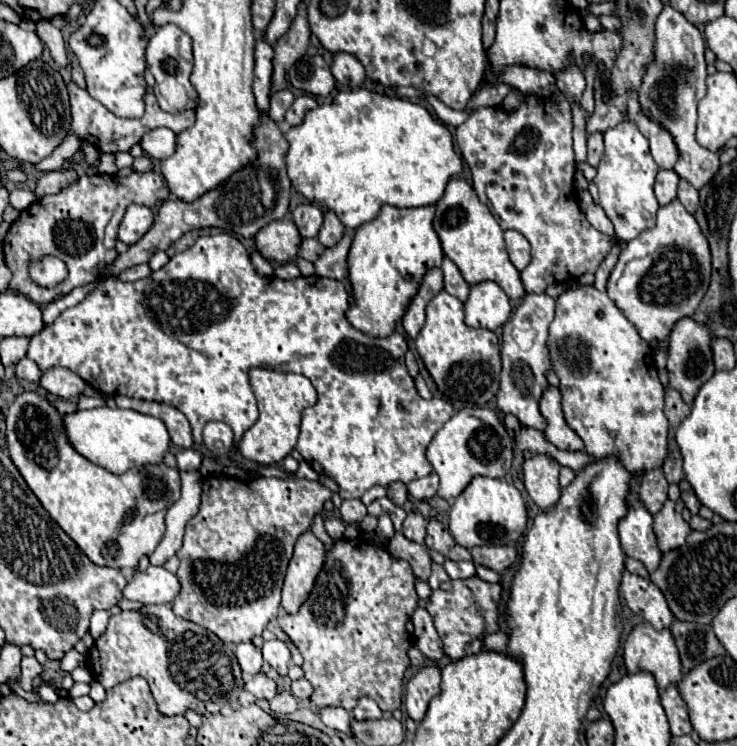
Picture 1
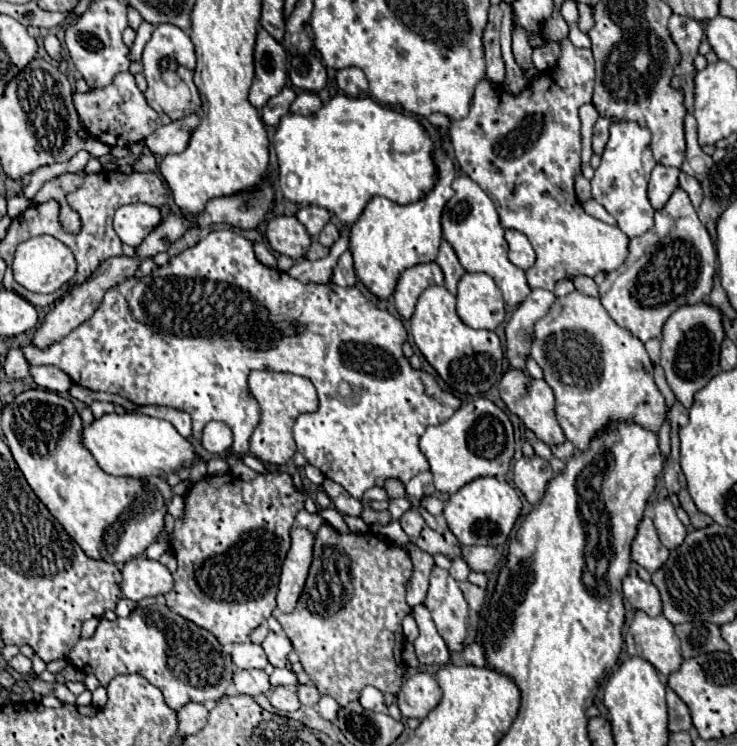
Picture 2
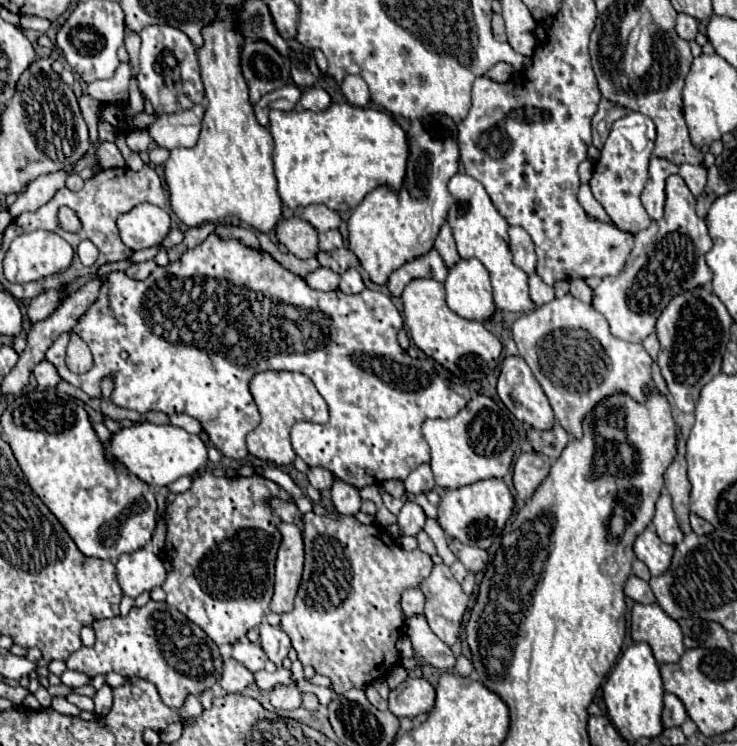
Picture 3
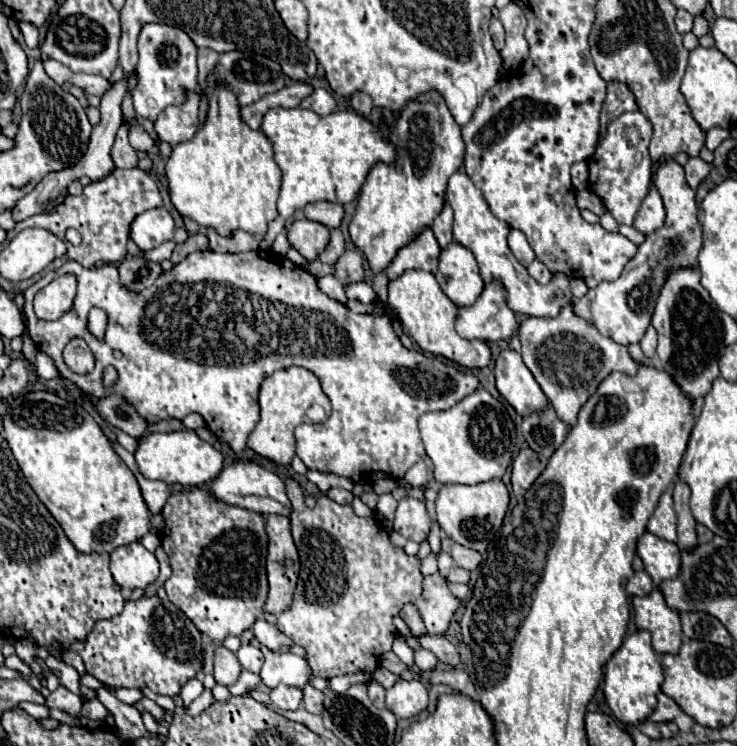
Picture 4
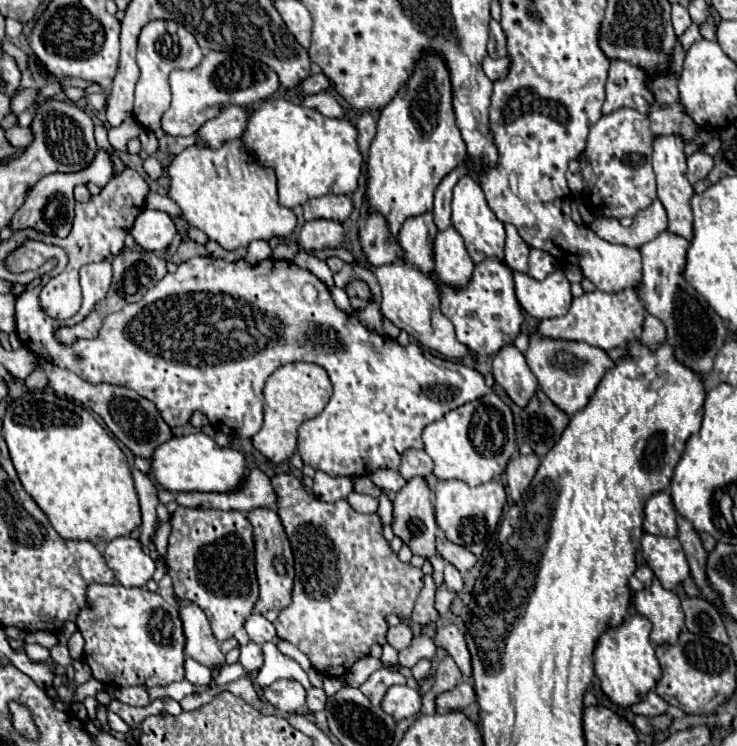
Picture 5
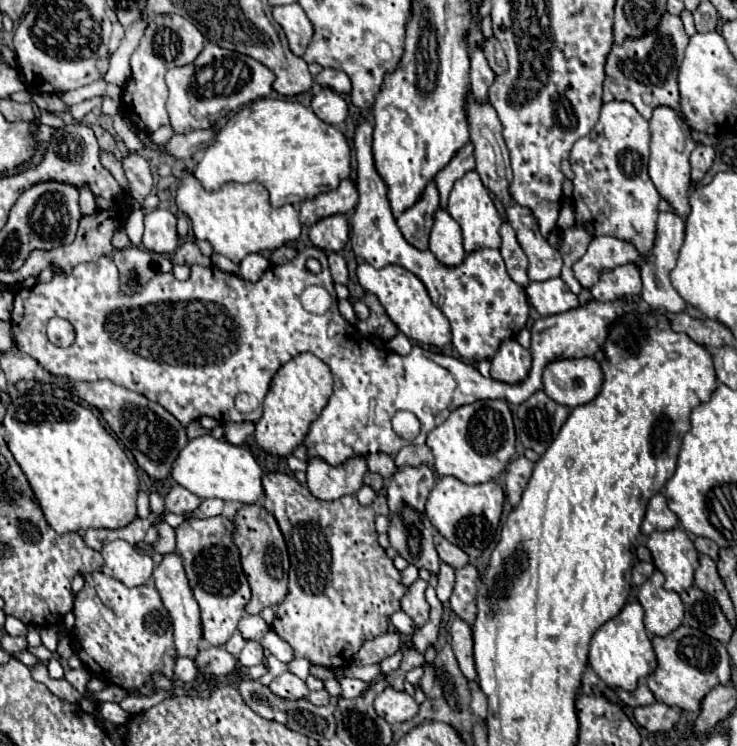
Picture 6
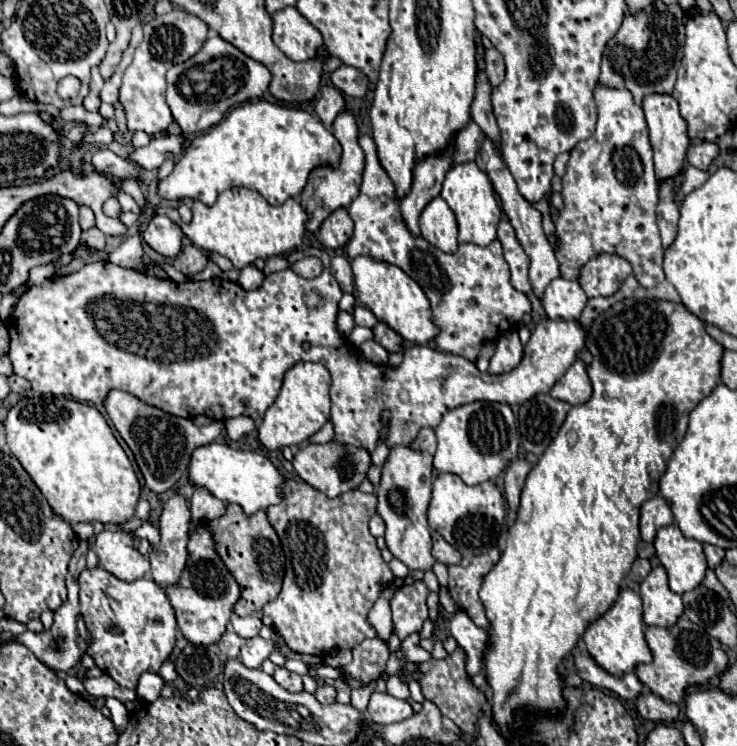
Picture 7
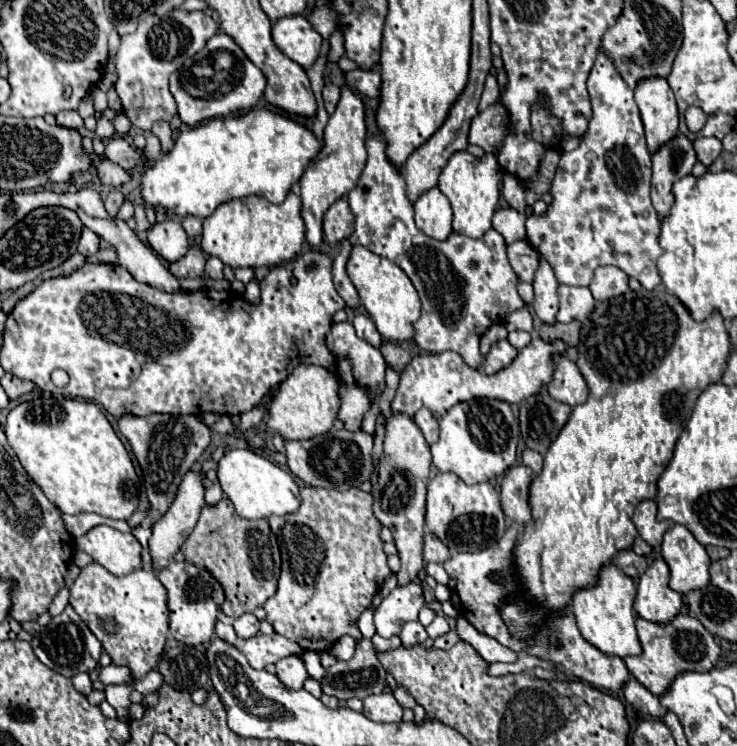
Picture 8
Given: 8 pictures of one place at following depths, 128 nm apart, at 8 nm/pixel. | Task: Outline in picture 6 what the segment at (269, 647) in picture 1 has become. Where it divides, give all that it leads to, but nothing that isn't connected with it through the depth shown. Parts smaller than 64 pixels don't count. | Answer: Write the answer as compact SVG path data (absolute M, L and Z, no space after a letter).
M244 614L244 616L240 618L240 622L238 622L238 630L242 632L242 636L244 636L246 640L256 640L256 642L260 642L270 628L268 628L268 624L264 622L262 616Z

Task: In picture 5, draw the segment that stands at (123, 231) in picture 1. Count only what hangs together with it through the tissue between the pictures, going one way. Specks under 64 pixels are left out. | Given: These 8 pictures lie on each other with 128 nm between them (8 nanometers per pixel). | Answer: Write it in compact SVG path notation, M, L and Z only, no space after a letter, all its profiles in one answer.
M142 210L130 230L136 244L148 252L162 252L168 248L170 240L176 234L176 226L166 212L160 210Z

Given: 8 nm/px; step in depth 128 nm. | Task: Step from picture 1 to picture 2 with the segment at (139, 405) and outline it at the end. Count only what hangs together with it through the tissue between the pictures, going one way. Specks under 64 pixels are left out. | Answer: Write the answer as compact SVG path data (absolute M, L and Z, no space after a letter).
M142 406L142 408L138 408L138 412L168 420L184 438L190 438L190 434L192 434L192 420L190 420L190 414L186 414L184 410L166 408L166 406Z

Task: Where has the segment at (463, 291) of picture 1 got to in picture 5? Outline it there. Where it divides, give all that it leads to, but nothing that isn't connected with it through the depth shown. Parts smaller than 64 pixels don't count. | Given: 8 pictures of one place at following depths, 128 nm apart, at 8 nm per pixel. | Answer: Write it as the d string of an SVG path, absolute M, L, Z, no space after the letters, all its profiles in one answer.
M458 166L456 170L452 170L438 186L436 194L434 194L434 224L438 226L438 230L446 230L450 226L450 200L452 200L452 188L454 184L468 172L466 166Z

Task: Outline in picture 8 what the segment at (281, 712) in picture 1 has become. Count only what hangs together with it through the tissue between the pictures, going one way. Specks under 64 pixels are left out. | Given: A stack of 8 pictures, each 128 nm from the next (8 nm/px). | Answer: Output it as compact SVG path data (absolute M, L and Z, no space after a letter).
M286 656L282 660L276 662L276 676L280 678L280 682L284 682L284 686L292 688L292 690L300 690L304 680L308 678L304 662L298 656Z

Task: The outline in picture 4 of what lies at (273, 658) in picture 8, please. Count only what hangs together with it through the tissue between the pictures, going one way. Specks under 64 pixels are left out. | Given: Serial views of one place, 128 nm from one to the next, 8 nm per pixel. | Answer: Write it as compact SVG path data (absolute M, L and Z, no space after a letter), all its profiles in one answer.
M244 644L244 646L240 646L240 650L236 652L236 656L238 656L238 660L240 660L240 664L242 664L244 670L250 670L250 672L256 672L256 674L262 670L264 654L262 654L262 650L258 646Z

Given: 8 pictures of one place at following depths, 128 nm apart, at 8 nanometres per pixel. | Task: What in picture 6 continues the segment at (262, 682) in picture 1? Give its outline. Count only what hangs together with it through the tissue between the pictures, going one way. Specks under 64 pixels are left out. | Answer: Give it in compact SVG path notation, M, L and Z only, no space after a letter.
M176 554L164 556L162 564L154 568L154 584L156 584L156 590L162 596L164 606L168 608L168 612L172 616L172 622L174 622L174 642L176 642L178 656L196 658L196 654L200 652L198 644L202 640L202 634L200 634L200 606L194 600L192 590L188 586L188 580L186 580L186 574L184 574L184 568L182 568L182 558L176 556Z

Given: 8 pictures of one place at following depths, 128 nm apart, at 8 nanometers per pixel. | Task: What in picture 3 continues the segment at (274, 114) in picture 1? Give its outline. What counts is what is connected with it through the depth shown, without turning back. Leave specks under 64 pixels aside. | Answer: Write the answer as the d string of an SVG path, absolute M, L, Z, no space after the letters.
M286 84L274 92L264 94L264 98L254 104L254 114L258 118L258 122L268 128L268 114L270 110L292 110L296 106L296 102L300 100L302 90L294 84Z

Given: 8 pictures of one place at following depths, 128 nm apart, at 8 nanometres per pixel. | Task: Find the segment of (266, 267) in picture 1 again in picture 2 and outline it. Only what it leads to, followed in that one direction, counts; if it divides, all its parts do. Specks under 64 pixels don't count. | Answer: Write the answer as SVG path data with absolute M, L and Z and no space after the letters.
M258 242L258 244L254 244L254 252L256 252L256 258L258 258L264 266L268 266L268 268L276 268L276 258L274 258L274 254L270 252L270 248L266 246L266 242Z

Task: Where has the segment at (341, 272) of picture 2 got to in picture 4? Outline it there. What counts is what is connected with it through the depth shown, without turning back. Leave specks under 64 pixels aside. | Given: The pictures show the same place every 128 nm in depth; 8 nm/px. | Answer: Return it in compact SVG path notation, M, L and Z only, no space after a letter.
M352 282L352 286L346 286L348 300L360 300L362 304L370 304L376 298L376 292L366 282Z

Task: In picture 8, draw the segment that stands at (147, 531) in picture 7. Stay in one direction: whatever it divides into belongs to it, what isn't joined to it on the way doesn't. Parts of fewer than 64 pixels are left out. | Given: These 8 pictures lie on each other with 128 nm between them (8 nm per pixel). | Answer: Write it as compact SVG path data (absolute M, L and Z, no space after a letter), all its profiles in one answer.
M94 526L86 536L76 538L76 546L86 550L94 562L114 576L126 576L144 566L142 544L132 532L120 532L110 526Z

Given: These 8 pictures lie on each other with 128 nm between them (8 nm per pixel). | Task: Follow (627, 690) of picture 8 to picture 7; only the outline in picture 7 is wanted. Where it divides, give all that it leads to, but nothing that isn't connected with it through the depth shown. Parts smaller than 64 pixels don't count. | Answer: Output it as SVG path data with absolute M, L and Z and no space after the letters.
M644 690L638 700L636 700L636 708L638 714L646 720L652 722L664 722L664 724L672 724L678 718L678 706L672 702L664 702L662 698L658 698L656 694L652 694L650 690Z

